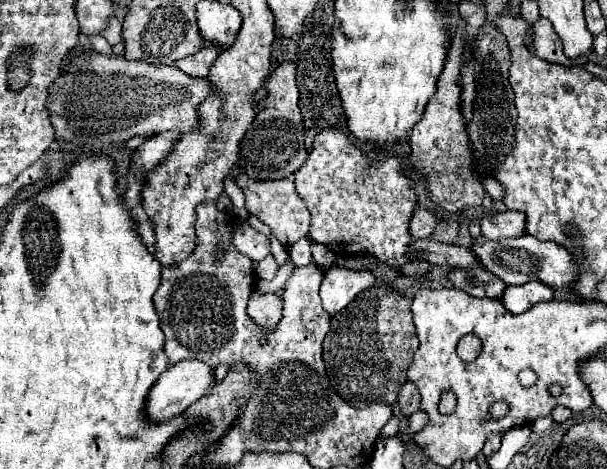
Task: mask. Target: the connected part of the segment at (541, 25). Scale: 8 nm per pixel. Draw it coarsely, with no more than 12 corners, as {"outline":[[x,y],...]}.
{"outline":[[546,18],[532,24],[534,54],[550,64],[580,66],[576,60],[564,56],[562,42]]}

